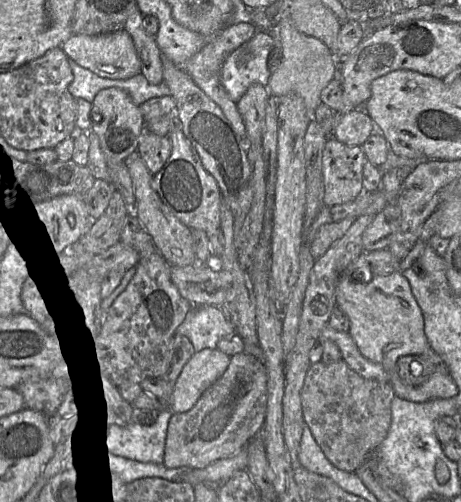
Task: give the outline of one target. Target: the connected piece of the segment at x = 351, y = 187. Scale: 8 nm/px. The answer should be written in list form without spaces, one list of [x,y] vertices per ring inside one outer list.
[[[334,137],[329,138],[322,154],[325,205],[331,207],[333,205],[345,204],[364,193],[362,172],[366,161],[367,158],[361,147],[348,146]]]

